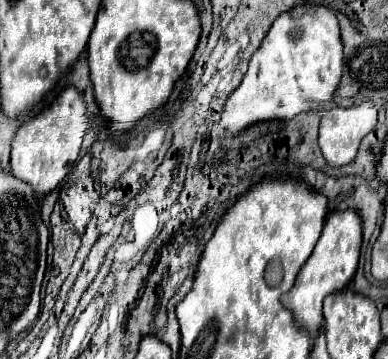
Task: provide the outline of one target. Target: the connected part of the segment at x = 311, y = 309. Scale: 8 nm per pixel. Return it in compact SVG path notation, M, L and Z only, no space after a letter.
M343 210L333 212L323 228L321 238L315 244L313 254L305 262L305 266L299 270L297 280L293 288L283 296L283 304L291 310L293 320L299 328L317 334L323 326L323 312L321 304L323 298L331 292L343 290L351 278L355 276L355 270L359 266L359 254L361 254L361 218L355 210Z

